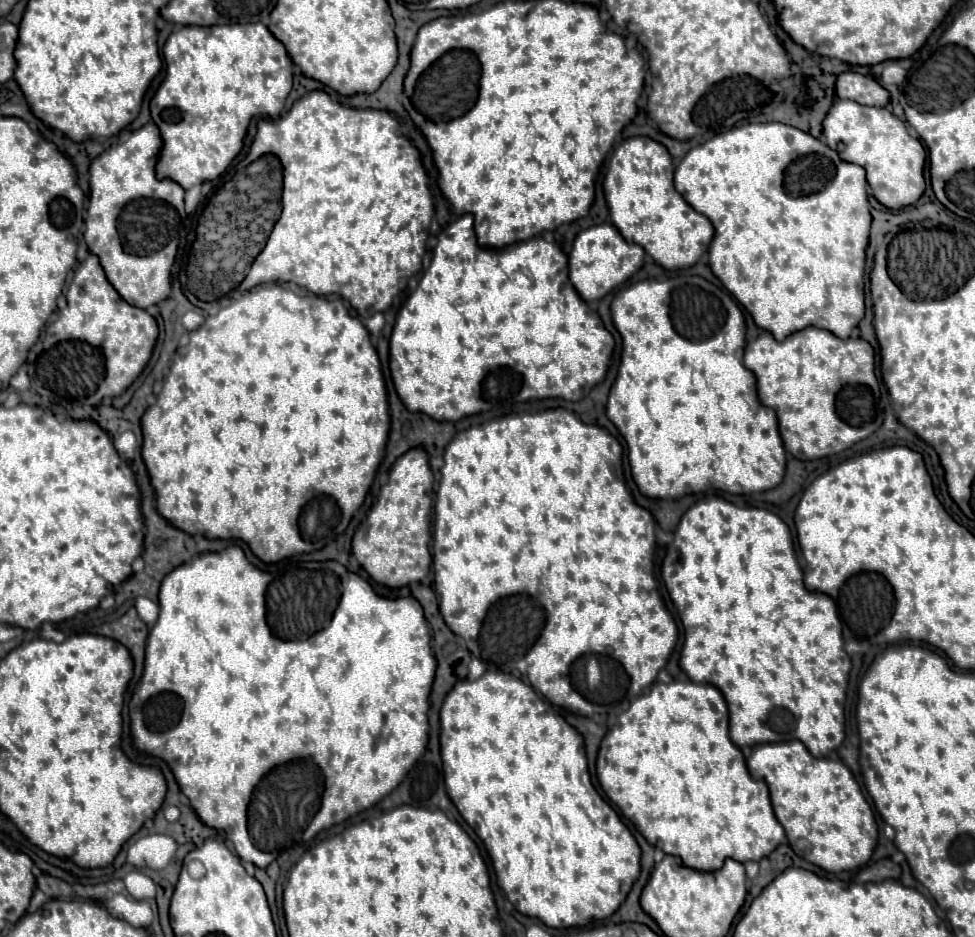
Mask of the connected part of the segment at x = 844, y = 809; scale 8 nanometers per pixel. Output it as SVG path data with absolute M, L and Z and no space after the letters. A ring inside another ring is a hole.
M795 739L757 745L747 767L755 779L767 781L773 811L799 857L831 873L855 869L869 861L879 835L875 815L851 769L841 759L817 759Z

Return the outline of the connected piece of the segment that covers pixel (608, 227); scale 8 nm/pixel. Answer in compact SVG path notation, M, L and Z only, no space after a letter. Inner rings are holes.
M613 223L593 225L581 231L573 243L573 251L569 253L569 279L585 301L595 301L605 297L617 285L627 281L635 271L639 271L643 257L643 247L625 241Z

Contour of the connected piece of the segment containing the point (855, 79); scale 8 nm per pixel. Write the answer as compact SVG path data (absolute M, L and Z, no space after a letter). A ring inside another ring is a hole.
M845 71L837 77L835 91L841 99L851 99L861 105L885 107L889 103L889 91L885 87L881 87L875 81L875 77L871 77L871 75Z

